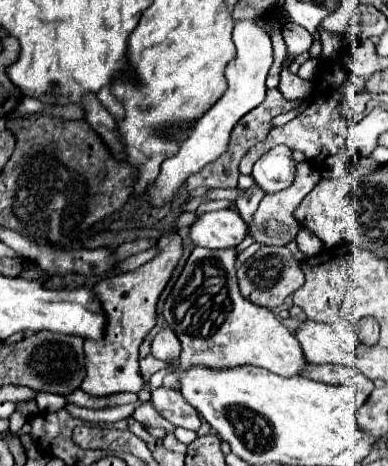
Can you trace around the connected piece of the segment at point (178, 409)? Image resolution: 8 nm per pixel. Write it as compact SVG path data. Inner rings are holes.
M158 387L156 391L152 391L152 405L164 419L168 419L176 427L198 431L202 425L196 409L182 397L180 391Z

